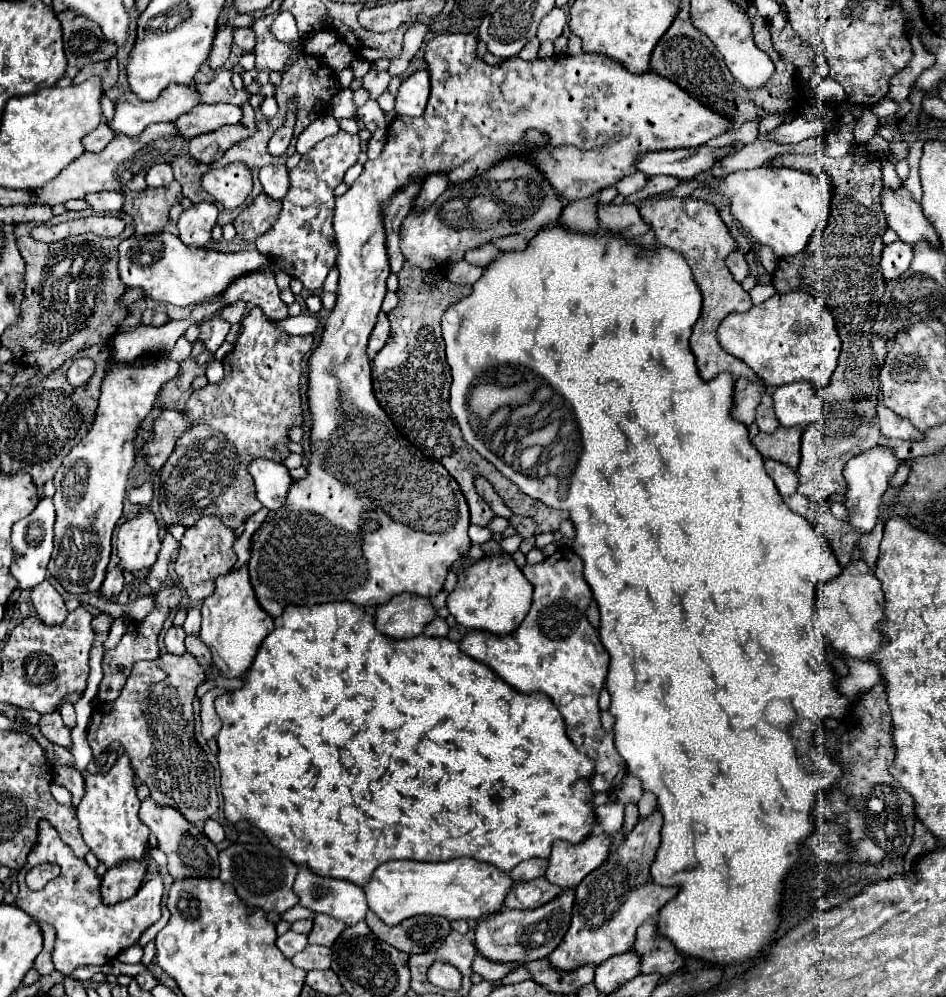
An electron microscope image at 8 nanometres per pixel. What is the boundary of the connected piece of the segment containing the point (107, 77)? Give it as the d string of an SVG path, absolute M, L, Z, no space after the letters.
M110 58L110 60L104 60L104 62L94 62L94 64L88 64L84 66L84 70L80 70L74 78L72 78L72 84L82 84L84 80L88 80L90 76L98 76L102 80L102 90L110 90L116 86L116 78L118 78L118 62L116 58Z

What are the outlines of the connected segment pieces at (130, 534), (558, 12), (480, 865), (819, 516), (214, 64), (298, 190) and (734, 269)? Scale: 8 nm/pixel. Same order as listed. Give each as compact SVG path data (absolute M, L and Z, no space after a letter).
M148 508L140 510L118 530L118 566L124 572L148 570L160 552L160 536L156 514Z
M554 8L540 20L538 38L542 42L544 40L556 40L564 32L564 28L566 28L566 14L562 8Z
M456 858L456 860L448 860L448 862L416 862L416 860L390 860L380 864L374 874L372 874L372 882L368 880L362 890L366 894L366 902L368 908L372 912L376 912L376 916L388 924L388 926L396 926L400 924L404 918L412 918L418 914L430 914L430 916L442 916L446 920L478 920L484 914L492 914L498 912L510 886L514 882L508 880L506 872L496 870L494 866L486 866L484 862L476 862L472 858Z
M792 494L788 498L784 498L786 506L804 516L812 528L824 538L824 542L832 548L836 560L846 566L850 560L850 552L854 550L860 532L854 530L846 520L836 520L828 508L828 504L816 504L816 502L808 502L808 498L800 496L800 494Z
M232 28L216 32L214 44L212 44L212 50L210 50L210 56L208 56L208 66L212 70L218 70L228 60L230 50L232 50L232 32L234 32Z
M344 130L324 138L312 146L310 152L302 154L298 166L290 170L290 190L282 200L282 212L276 224L266 234L256 238L256 248L264 250L264 254L272 254L292 278L304 284L306 290L322 288L328 272L336 264L338 248L332 228L334 188L344 180L346 170L356 164L358 154L358 134L348 134Z
M736 250L734 254L730 254L728 268L730 268L730 272L732 272L732 276L734 276L736 282L742 282L748 276L748 264L746 264L746 258L744 258L744 254L740 250Z

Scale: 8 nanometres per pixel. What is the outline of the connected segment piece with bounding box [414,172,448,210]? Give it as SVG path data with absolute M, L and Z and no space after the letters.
M436 172L436 174L430 174L430 178L424 178L424 186L422 186L422 192L420 196L414 200L414 208L422 210L422 208L428 208L448 186L448 174L446 172Z

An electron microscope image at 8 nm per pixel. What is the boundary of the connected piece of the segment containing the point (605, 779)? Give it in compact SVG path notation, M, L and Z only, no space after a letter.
M562 546L544 562L524 564L522 574L532 584L534 596L520 626L506 636L470 630L460 640L460 650L490 666L518 692L530 694L540 690L550 696L566 722L566 734L572 744L596 764L596 772L590 778L592 790L612 792L622 784L626 764L616 752L614 736L606 734L600 726L598 694L604 688L610 658L598 640L598 632L586 620L592 592L582 578L582 562L570 548Z

